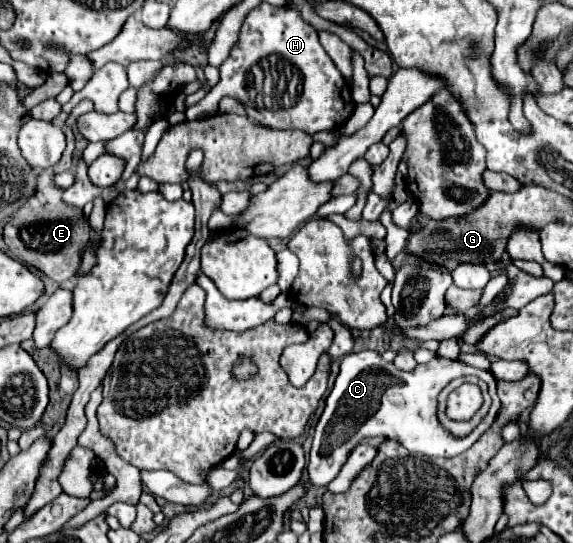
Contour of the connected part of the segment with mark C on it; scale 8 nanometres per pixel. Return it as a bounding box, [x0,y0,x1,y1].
[308,351,500,487]

